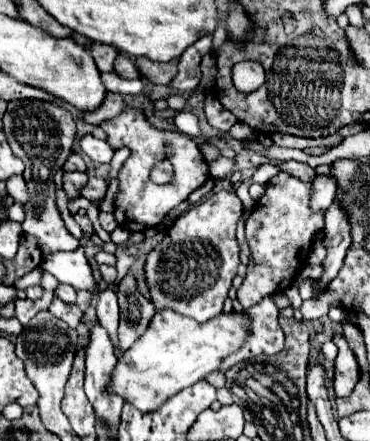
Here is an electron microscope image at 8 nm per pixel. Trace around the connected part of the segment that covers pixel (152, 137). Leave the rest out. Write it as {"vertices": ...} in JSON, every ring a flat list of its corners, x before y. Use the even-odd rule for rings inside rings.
{"vertices":[[130,107,118,117,114,117,112,121,102,123,100,127,106,131,108,143,112,149,130,147,132,151,132,155,126,159,126,163,118,171,120,195,116,199,116,209,114,209,114,217,118,225,128,231,144,231,144,229,156,227,168,215,170,209,186,201,192,191,196,191,210,179,208,163,204,161,196,141,192,141,188,135,180,131,162,131,152,127,142,113,136,113],[166,155,170,157,170,163,174,167,172,181,166,185,150,183,152,167,158,161,162,161]]}

